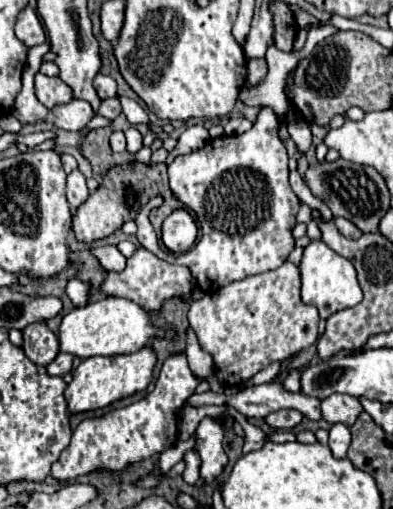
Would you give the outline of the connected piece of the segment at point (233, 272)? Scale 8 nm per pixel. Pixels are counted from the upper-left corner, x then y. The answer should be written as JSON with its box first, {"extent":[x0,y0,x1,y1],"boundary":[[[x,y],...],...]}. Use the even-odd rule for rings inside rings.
{"extent":[137,106,301,292],"boundary":[[[261,106],[253,128],[245,134],[223,136],[207,142],[201,150],[177,156],[169,164],[169,184],[173,194],[197,214],[201,236],[193,248],[173,256],[157,244],[157,234],[147,218],[147,204],[137,222],[137,240],[143,248],[165,262],[191,268],[197,286],[205,292],[227,286],[259,272],[279,268],[293,250],[291,230],[301,206],[289,186],[287,150],[279,140],[281,118],[273,108]]]}

